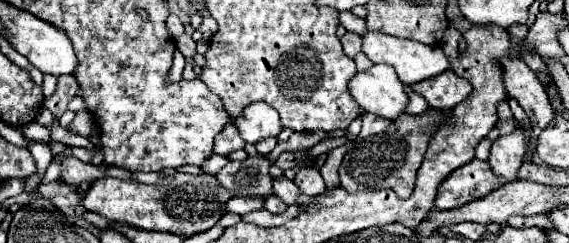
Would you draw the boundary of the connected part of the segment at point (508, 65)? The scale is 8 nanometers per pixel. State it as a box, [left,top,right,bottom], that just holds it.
[500,58,552,150]

